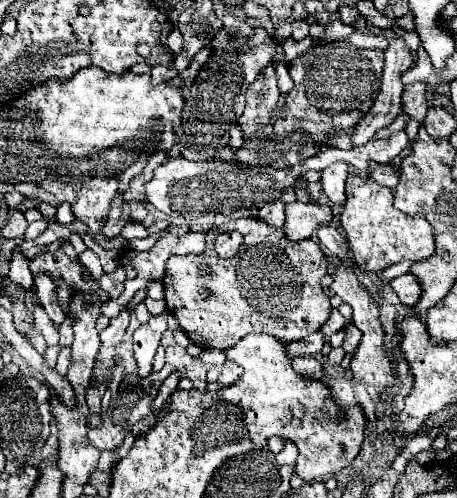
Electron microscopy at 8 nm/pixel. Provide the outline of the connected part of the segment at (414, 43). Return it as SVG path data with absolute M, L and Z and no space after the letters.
M394 27L393 30L395 31L397 36L401 36L406 42L409 48L411 48L411 52L413 54L414 64L417 59L417 50L419 46L419 37L416 32L414 31L406 31L399 27Z

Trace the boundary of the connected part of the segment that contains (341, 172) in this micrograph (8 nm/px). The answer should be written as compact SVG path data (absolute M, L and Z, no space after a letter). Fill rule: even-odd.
M335 162L323 170L321 184L325 194L333 204L343 204L345 202L345 180L349 174L349 166L345 162Z

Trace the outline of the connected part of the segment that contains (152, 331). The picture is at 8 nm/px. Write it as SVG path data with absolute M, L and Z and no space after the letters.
M167 314L151 316L147 324L141 324L133 334L133 350L137 360L137 374L141 378L149 376L153 356L157 352L161 334L167 330Z

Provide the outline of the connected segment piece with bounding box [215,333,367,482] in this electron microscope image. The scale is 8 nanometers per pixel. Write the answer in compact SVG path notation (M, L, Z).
M250 333L225 350L225 356L239 362L245 370L241 376L241 390L221 390L215 398L223 398L223 402L231 402L231 406L243 410L243 430L247 430L247 442L251 442L255 452L263 452L271 436L293 440L299 448L295 476L305 482L337 474L355 460L363 444L367 422L363 408L353 406L343 410L335 404L329 388L321 380L309 380L296 373L282 342L269 334Z

